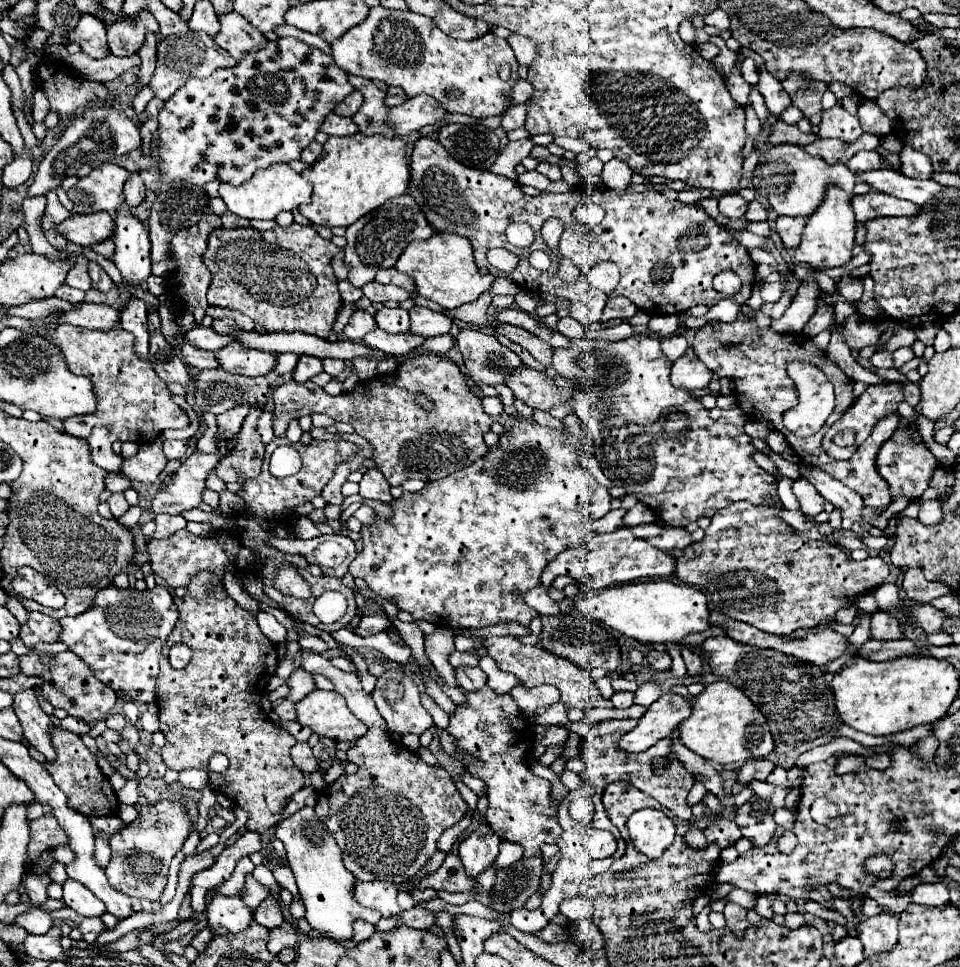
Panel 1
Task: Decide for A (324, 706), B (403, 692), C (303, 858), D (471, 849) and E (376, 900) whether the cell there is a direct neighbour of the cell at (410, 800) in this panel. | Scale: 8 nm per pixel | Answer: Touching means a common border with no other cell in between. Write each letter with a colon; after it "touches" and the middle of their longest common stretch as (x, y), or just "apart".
A: touches (353, 714)
B: touches (379, 713)
C: touches (336, 843)
D: apart
E: touches (376, 880)

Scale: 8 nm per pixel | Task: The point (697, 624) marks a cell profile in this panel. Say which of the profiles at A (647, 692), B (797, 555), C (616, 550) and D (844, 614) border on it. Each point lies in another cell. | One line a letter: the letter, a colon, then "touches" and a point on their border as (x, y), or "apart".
A: apart
B: touches (697, 588)
C: touches (615, 586)
D: apart

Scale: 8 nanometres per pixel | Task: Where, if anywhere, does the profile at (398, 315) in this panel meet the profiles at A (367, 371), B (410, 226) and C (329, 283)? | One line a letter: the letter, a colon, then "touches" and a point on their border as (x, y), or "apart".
A: apart
B: apart
C: apart

